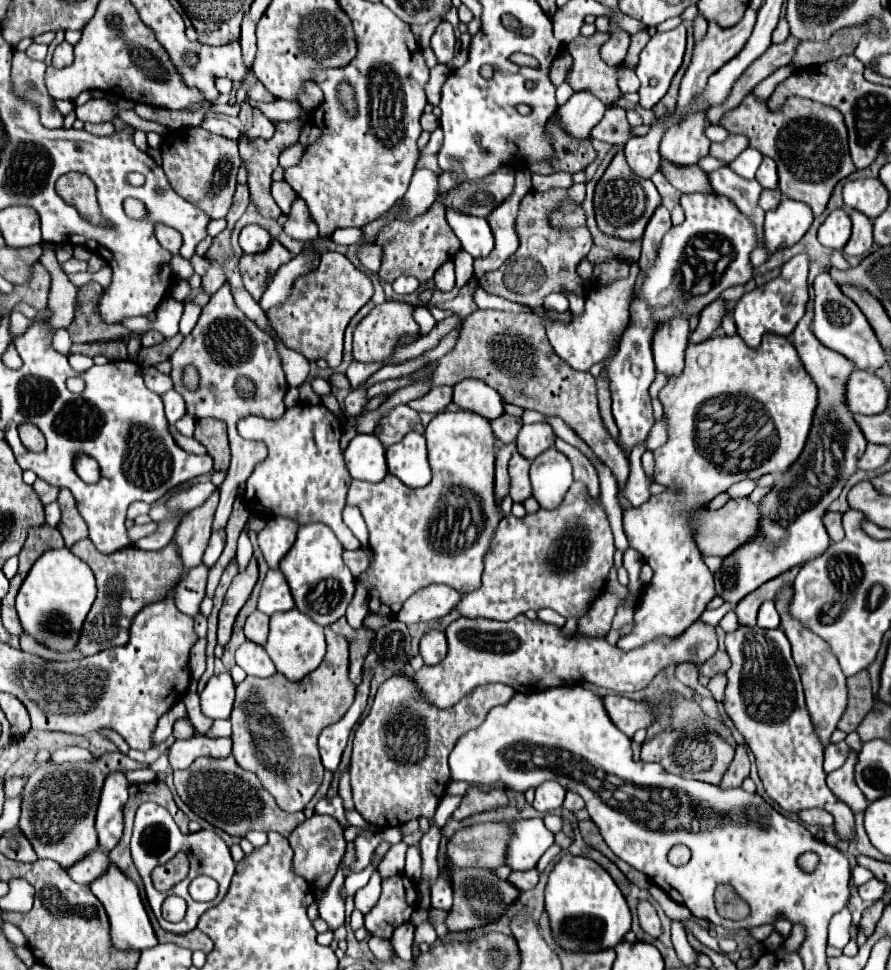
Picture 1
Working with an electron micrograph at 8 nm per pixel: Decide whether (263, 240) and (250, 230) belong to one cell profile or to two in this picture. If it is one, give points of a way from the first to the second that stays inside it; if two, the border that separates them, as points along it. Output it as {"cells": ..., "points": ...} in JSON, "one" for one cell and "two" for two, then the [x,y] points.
{"cells":"one","points":[[257,234]]}

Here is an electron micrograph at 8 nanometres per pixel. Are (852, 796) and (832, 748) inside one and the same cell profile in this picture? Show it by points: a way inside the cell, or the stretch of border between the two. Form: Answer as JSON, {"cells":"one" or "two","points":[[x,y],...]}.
{"cells":"two","points":[[827,773],[836,771],[837,769],[839,769],[839,767],[842,767],[845,764],[847,757],[849,756],[850,750]]}

